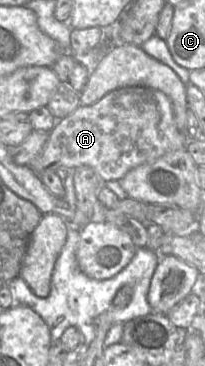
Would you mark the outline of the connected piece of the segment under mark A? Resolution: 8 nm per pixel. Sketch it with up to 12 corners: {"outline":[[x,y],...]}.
{"outline":[[113,90],[58,120],[37,174],[103,180],[186,149],[172,102]]}

